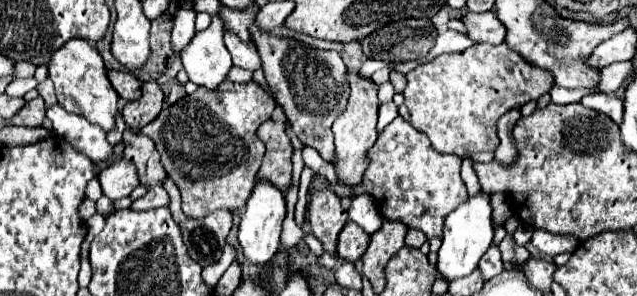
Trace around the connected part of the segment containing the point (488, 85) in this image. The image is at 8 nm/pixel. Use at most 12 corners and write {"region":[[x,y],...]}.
{"region":[[505,43],[407,73],[411,125],[457,157],[553,87]]}

